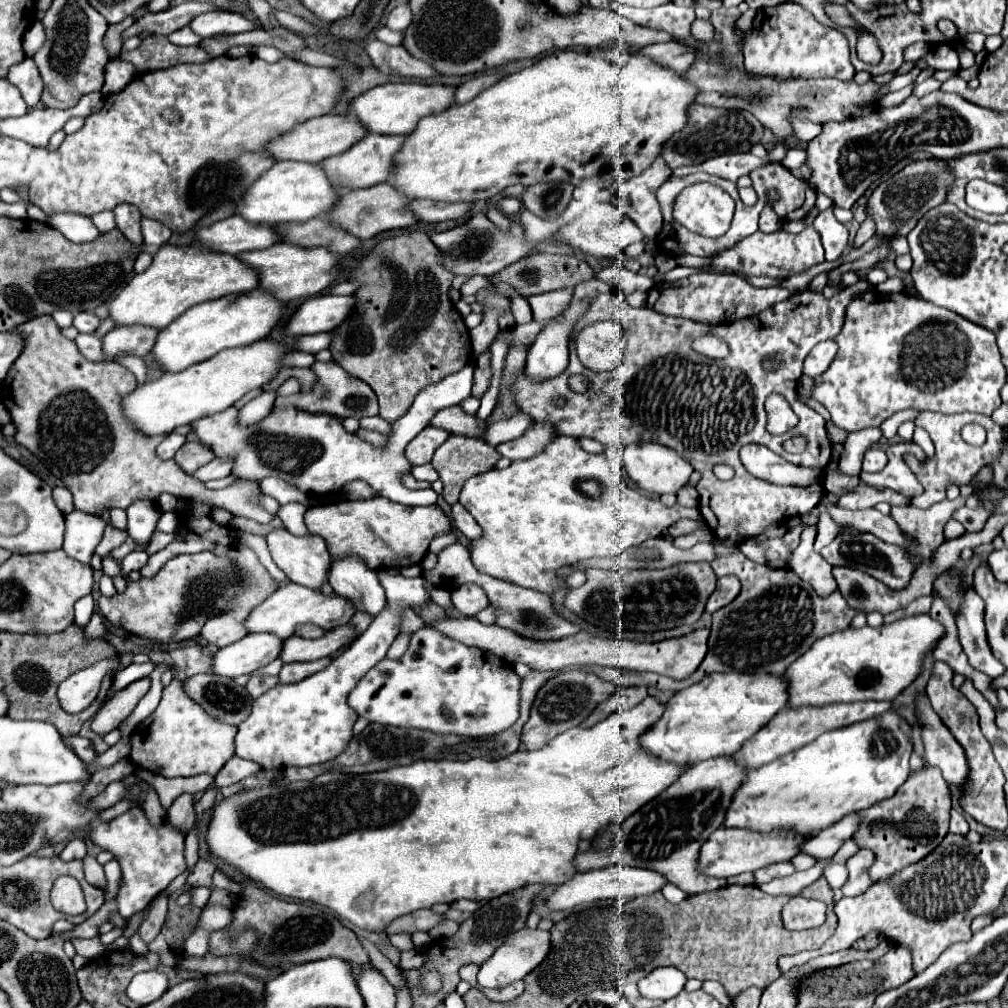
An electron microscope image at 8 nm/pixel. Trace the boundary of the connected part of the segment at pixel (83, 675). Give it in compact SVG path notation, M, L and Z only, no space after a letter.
M119 658L115 660L101 660L81 672L75 672L73 676L69 676L65 682L61 682L57 696L59 702L63 706L65 712L77 714L81 710L85 710L99 692L99 684L103 680L103 676L111 670L115 670L119 666Z

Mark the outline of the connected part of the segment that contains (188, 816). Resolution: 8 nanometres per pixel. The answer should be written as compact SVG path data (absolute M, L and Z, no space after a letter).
M181 794L171 808L167 810L167 820L169 826L173 826L177 832L187 834L193 824L195 824L195 810L193 810L193 796L191 794Z

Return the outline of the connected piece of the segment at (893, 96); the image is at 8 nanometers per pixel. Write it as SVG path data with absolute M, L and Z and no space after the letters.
M907 86L907 88L903 88L903 90L899 90L899 92L891 92L891 94L887 94L885 98L881 98L877 110L885 110L885 108L899 106L907 96L911 96L911 92L913 92L913 86Z

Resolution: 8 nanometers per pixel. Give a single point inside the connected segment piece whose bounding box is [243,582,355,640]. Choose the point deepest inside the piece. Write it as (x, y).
(289, 606)

